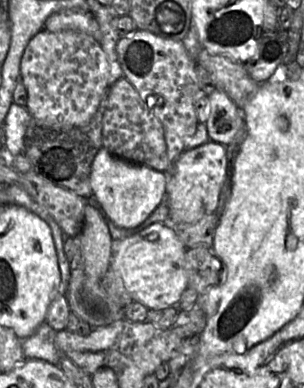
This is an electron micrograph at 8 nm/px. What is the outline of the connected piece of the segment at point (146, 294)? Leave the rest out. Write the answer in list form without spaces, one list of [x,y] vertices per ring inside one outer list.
[[[153,223],[137,233],[113,241],[113,253],[110,267],[122,278],[124,286],[134,302],[139,302],[149,310],[163,310],[176,307],[182,293],[188,287],[188,277],[185,270],[186,247],[168,223]]]

